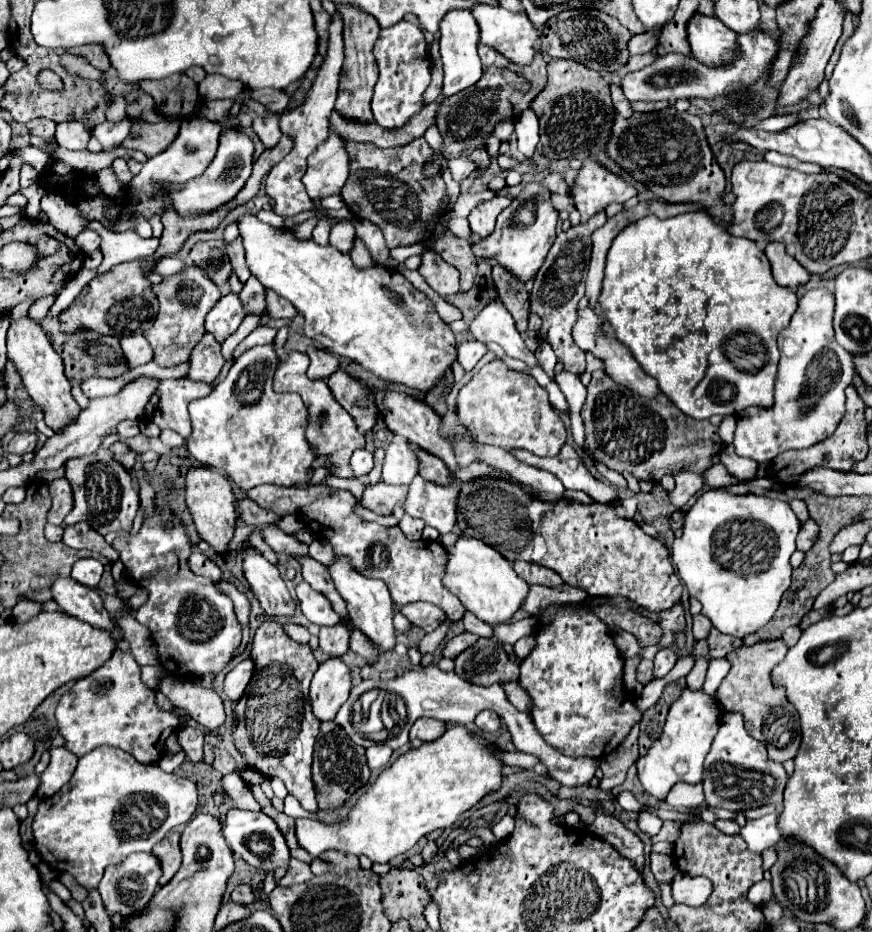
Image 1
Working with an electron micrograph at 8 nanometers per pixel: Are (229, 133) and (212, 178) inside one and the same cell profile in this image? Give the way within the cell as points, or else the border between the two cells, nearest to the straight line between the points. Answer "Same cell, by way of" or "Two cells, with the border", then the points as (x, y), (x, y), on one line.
Same cell, by way of (222, 156)

